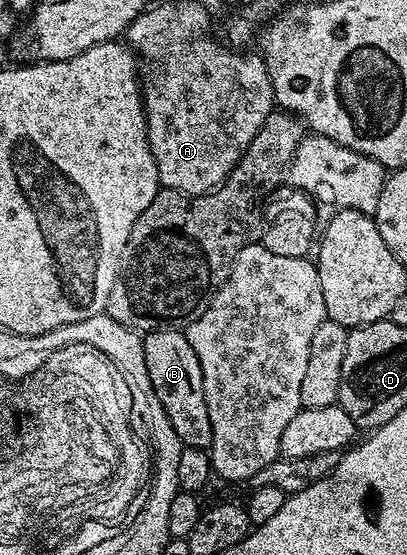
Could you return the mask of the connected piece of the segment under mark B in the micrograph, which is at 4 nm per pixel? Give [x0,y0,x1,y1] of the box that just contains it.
[143,330,212,449]

